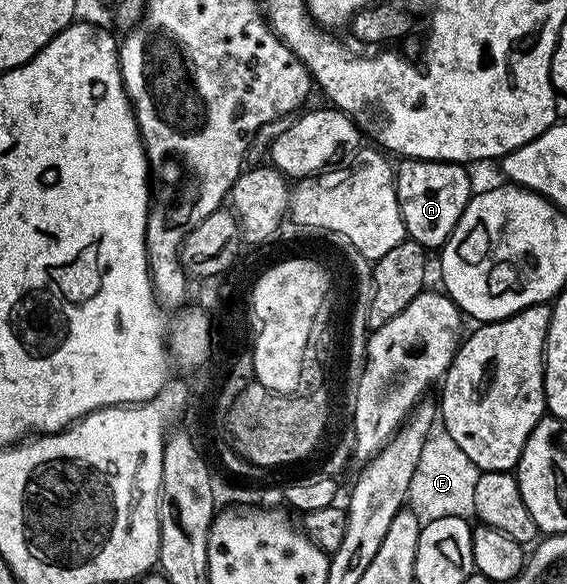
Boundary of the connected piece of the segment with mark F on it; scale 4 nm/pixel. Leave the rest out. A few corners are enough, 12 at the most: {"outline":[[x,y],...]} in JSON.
{"outline":[[431,429],[407,504],[420,521],[470,517],[479,467]]}

